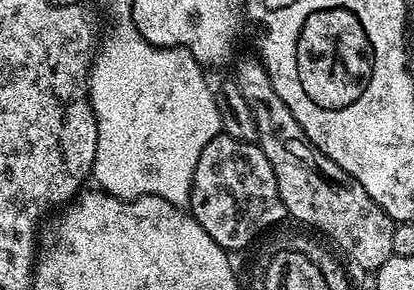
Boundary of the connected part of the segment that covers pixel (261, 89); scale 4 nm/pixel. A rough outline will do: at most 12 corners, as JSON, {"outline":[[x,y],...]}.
{"outline":[[260,58],[231,78],[290,216],[375,273],[393,219],[318,151]]}

